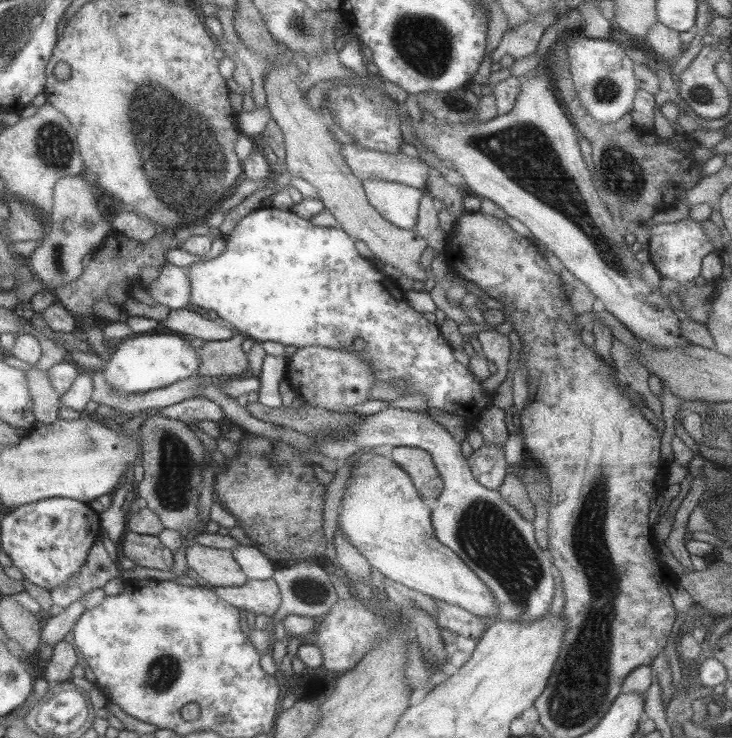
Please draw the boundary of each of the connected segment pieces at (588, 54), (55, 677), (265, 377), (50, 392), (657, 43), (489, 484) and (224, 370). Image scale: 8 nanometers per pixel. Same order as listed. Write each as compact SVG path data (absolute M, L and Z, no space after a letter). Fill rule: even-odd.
M573 38L566 41L577 95L586 110L600 122L614 124L633 107L639 84L635 64L626 55L624 45L611 39Z
M65 639L54 645L54 653L45 672L49 688L52 689L58 682L70 681L73 678L72 668L78 664L77 655L78 651Z
M267 354L264 357L260 378L259 402L270 408L280 408L282 405L280 395L280 382L285 379L288 370L288 357L278 358Z
M30 368L26 370L26 379L34 403L35 420L40 424L56 422L59 419L58 403L61 402L61 396L54 390L46 371Z
M660 21L654 22L654 25L650 27L650 33L646 35L646 40L648 40L652 52L656 54L655 56L660 60L666 60L670 66L686 49L680 40L680 33L672 31Z
M484 444L467 458L475 479L486 488L497 490L508 474L505 448Z
M236 334L228 340L210 340L199 349L201 358L200 369L198 375L202 378L218 378L218 377L242 377L248 375L249 356L247 352L242 350L242 343L246 340L247 335Z

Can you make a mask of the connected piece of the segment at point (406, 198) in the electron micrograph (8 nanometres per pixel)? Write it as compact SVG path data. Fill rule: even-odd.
M361 180L369 203L398 228L414 230L419 215L423 189L388 180Z

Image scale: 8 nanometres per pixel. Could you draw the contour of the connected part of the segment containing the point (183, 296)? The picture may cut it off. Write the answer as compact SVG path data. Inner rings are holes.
M166 264L161 268L159 277L143 287L160 306L171 309L189 307L189 278L185 268Z

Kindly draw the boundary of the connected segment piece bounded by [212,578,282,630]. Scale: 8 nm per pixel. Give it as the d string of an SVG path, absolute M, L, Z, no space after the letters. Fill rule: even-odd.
M248 579L239 587L212 587L221 599L227 600L236 608L254 612L257 615L255 626L265 630L280 608L282 597L277 582L268 580Z

